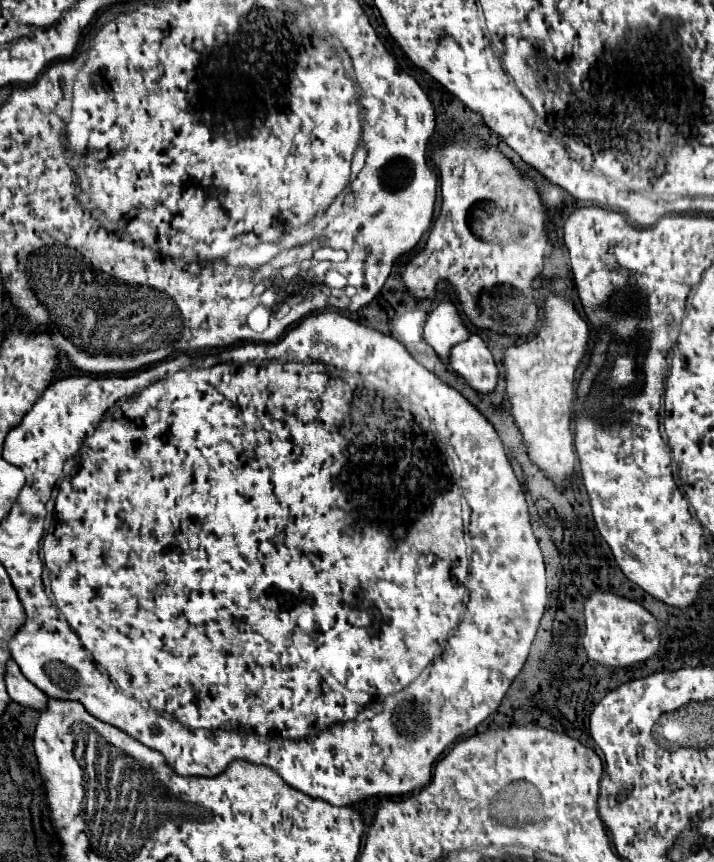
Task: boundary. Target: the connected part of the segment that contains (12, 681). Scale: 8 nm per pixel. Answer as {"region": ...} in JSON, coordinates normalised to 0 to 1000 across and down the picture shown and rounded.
{"region":[[[14,766],[11,775],[8,775],[8,798],[11,798],[14,810],[20,814],[25,814],[28,819],[62,824],[67,817],[67,807],[62,807],[62,803],[56,803],[42,789],[34,787],[34,782],[28,780],[28,775],[20,766]]]}

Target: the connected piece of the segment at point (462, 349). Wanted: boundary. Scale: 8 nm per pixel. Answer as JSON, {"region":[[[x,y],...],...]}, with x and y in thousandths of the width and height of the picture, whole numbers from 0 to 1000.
{"region":[[[661,387],[653,397],[639,399],[633,404],[630,425],[653,441],[658,450],[675,457],[683,457],[695,450],[697,427],[672,390]]]}

